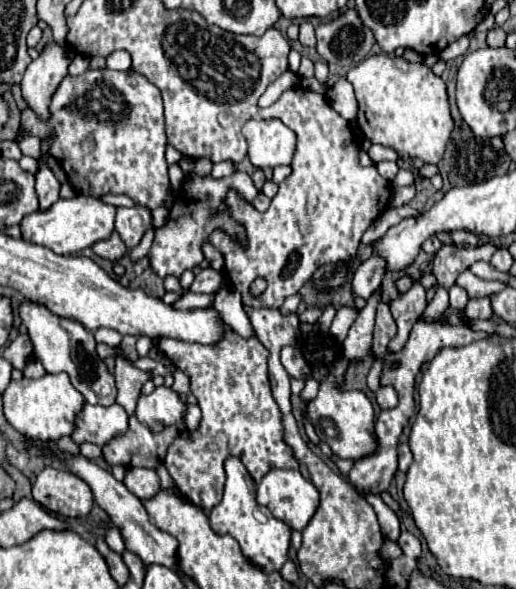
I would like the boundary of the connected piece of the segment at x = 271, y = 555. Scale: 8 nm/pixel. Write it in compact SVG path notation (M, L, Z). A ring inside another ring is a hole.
M228 456L224 460L226 470L226 486L224 486L224 498L220 504L216 504L210 512L210 526L216 534L230 534L238 540L242 554L256 566L260 566L266 572L280 570L284 562L288 560L288 548L290 548L290 526L282 520L276 520L266 508L262 508L256 502L256 482L244 468L242 460L236 456Z

